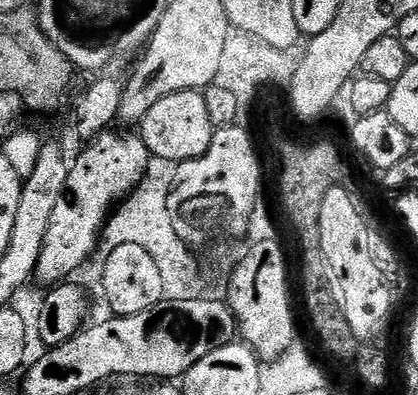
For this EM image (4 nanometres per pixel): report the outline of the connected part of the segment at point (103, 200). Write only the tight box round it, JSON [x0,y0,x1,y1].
[36,130,151,286]

